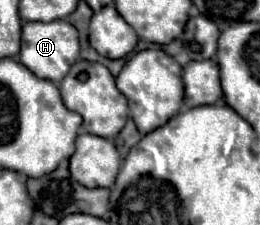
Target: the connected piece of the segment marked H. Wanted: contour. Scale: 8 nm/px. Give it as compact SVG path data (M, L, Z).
M54 20L54 22L24 22L22 24L22 50L20 50L20 62L30 68L38 78L46 78L50 82L60 82L70 66L78 60L80 44L78 44L78 32L70 22Z

